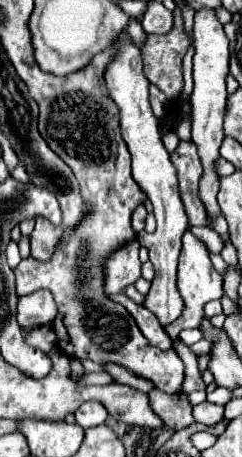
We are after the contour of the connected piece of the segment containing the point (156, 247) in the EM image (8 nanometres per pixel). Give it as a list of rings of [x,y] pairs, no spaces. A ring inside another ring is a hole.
[[[122,35],[118,39],[118,45],[120,45],[120,53],[106,69],[106,87],[114,103],[120,107],[120,129],[128,145],[128,151],[132,155],[132,177],[152,201],[154,217],[158,221],[158,227],[154,233],[146,233],[146,231],[138,233],[138,241],[140,245],[148,247],[150,261],[156,269],[156,277],[144,299],[144,307],[150,309],[160,319],[162,325],[170,325],[180,317],[184,309],[184,301],[176,289],[176,265],[178,265],[178,255],[182,247],[182,235],[188,229],[188,217],[178,193],[176,169],[170,161],[170,153],[164,149],[158,119],[154,117],[148,101],[150,81],[144,77],[144,71],[142,71],[140,49],[132,45],[132,39],[128,35]]]

